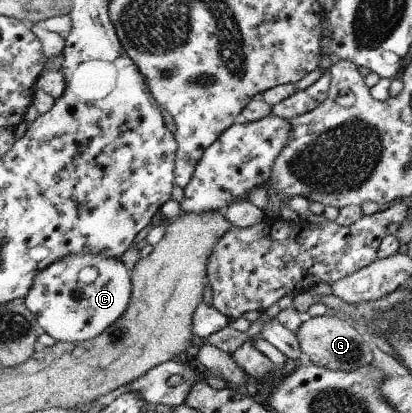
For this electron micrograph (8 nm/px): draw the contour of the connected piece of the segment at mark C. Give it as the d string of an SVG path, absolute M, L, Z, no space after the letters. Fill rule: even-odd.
M67 255L39 271L22 299L41 332L56 342L86 342L113 325L130 298L130 272L118 259Z

